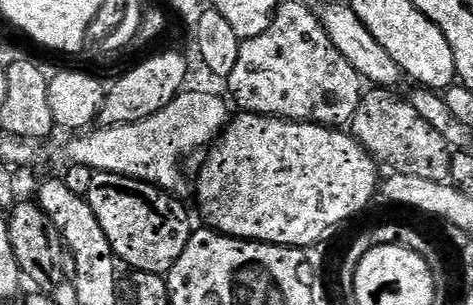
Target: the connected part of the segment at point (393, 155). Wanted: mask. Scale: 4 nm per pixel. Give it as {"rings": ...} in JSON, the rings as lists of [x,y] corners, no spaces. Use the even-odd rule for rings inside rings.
{"rings":[[[369,89],[362,94],[359,109],[355,113],[351,124],[351,134],[360,143],[361,148],[367,152],[382,168],[390,167],[390,172],[411,177],[423,177],[427,181],[443,183],[449,179],[453,151],[443,141],[443,137],[433,126],[427,125],[423,117],[414,109],[412,102],[396,99],[394,92],[389,89]]]}

